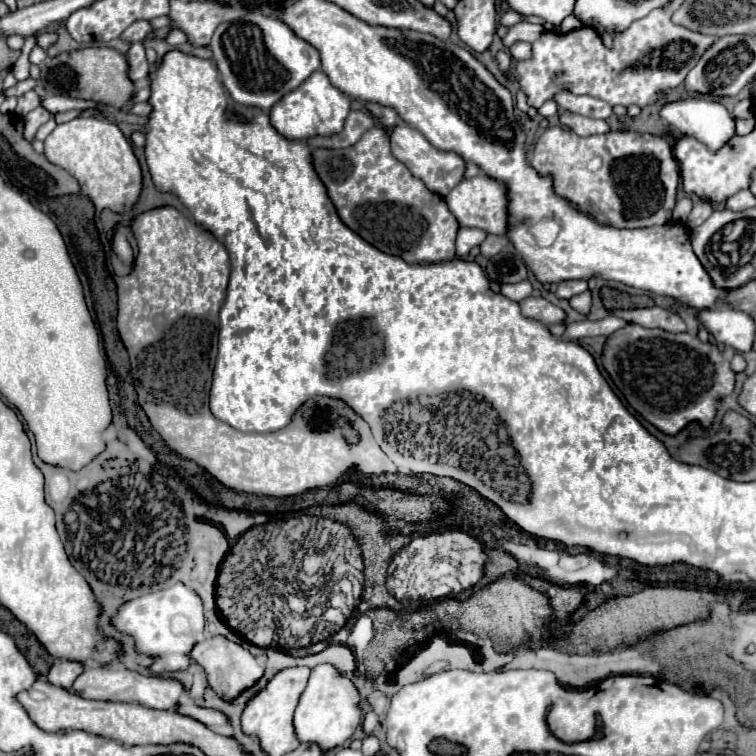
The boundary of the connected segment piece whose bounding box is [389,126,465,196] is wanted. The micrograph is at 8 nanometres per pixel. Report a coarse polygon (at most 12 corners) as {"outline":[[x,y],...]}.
{"outline":[[395,126],[393,156],[445,196],[463,180],[457,154],[433,150],[419,130]]}

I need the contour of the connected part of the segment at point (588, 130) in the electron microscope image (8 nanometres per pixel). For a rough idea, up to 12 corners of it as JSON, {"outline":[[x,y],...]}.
{"outline":[[573,114],[563,124],[579,136],[605,134],[611,126],[605,120],[591,120]]}

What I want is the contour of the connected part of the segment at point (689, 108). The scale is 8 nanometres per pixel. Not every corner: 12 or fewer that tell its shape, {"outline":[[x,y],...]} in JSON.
{"outline":[[713,100],[665,104],[661,118],[711,152],[735,136],[735,122]]}

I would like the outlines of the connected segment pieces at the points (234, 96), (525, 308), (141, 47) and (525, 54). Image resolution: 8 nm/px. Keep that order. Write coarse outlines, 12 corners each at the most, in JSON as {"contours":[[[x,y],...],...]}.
{"contours":[[[281,18],[221,24],[213,60],[233,102],[267,112],[319,52]],[[545,298],[519,302],[525,318],[543,326],[563,324],[567,314]],[[145,40],[129,48],[129,76],[145,78]],[[515,42],[509,48],[513,60],[529,58],[531,44]]]}

